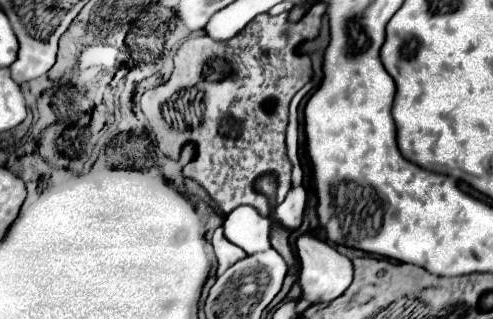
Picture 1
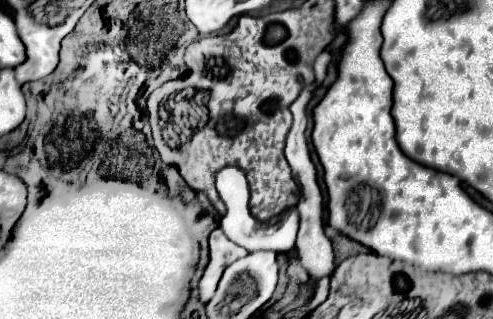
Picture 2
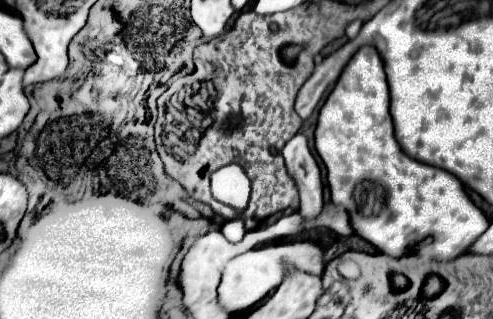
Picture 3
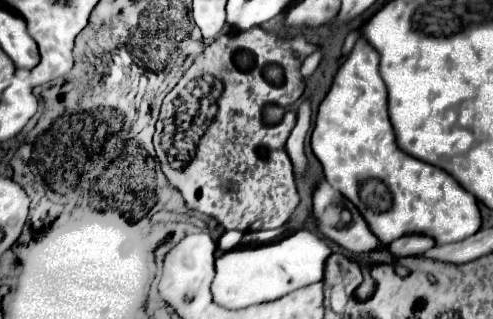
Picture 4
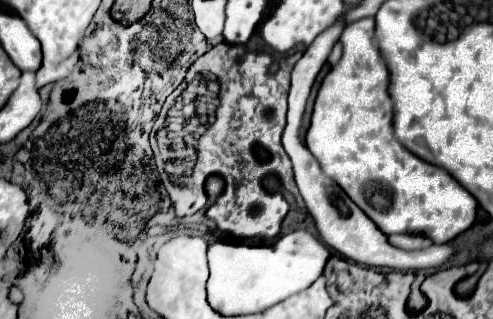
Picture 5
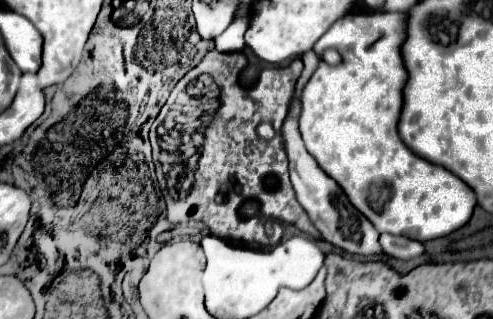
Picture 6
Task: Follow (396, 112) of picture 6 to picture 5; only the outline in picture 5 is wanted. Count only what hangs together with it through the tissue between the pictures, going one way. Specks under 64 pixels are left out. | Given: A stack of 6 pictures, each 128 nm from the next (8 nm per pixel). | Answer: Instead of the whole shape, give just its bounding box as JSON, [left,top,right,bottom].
[306,18,476,244]

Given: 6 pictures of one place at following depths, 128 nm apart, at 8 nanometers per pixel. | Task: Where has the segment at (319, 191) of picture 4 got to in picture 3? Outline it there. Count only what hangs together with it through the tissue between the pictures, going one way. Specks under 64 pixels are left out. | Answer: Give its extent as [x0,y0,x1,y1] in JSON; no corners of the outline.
[314,202,352,236]

